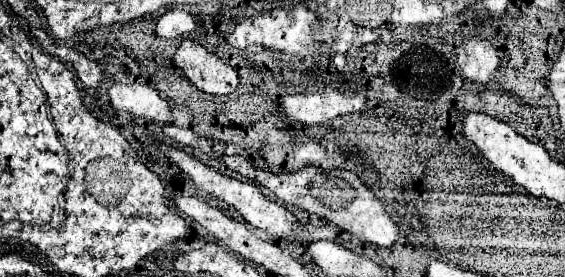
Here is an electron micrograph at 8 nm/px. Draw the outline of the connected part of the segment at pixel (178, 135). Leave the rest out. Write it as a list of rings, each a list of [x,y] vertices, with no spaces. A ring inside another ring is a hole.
[[[166,125],[163,127],[163,133],[171,140],[184,145],[193,144],[193,148],[199,148],[201,150],[201,142],[194,142],[197,138],[203,136],[197,136],[197,134],[190,130],[182,129],[174,125]]]

